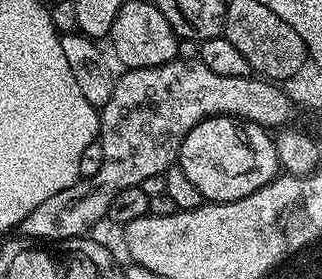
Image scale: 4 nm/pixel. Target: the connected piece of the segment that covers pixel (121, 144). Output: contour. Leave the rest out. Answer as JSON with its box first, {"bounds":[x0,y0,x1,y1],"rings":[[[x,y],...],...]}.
{"bounds":[20,57,296,241],"rings":[[[185,57],[173,59],[171,63],[164,65],[126,69],[121,73],[123,75],[119,74],[114,80],[114,92],[100,108],[97,142],[101,143],[104,153],[104,165],[100,165],[100,173],[87,179],[79,177],[68,189],[55,193],[48,197],[48,201],[32,209],[30,216],[22,222],[20,231],[23,236],[34,241],[61,241],[89,236],[90,230],[101,219],[105,220],[109,216],[112,201],[116,198],[116,193],[120,193],[120,189],[141,187],[147,177],[165,175],[169,167],[175,166],[184,137],[188,137],[190,130],[200,121],[233,117],[247,124],[255,123],[258,127],[281,129],[291,122],[290,114],[296,111],[285,90],[273,82],[261,77],[220,77],[200,62],[189,63]]]}

